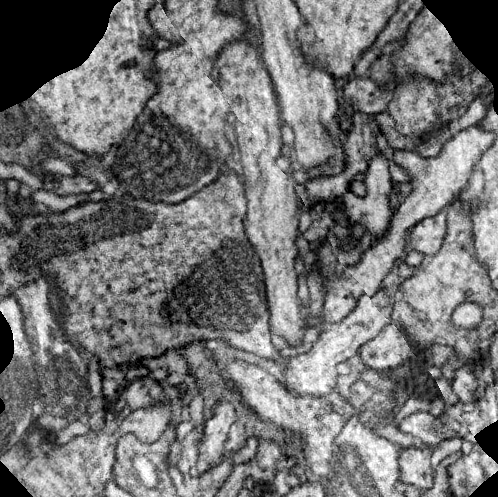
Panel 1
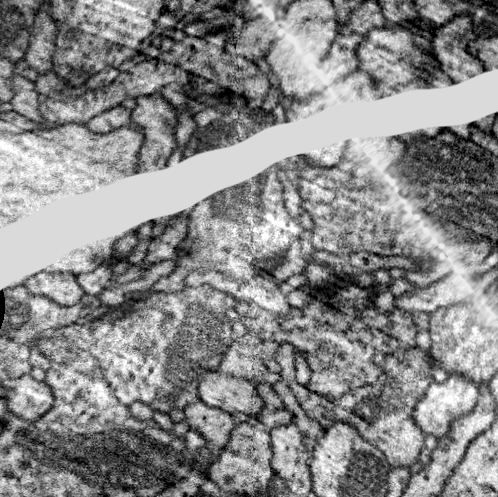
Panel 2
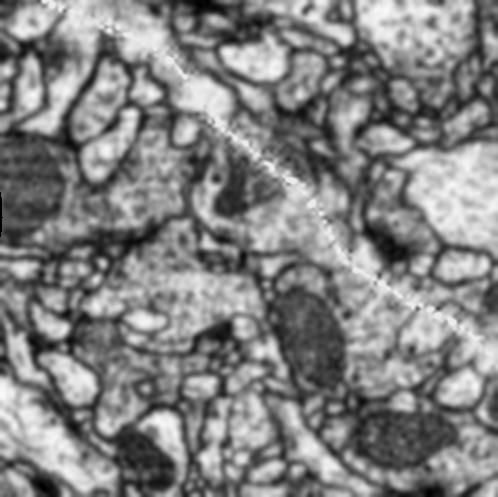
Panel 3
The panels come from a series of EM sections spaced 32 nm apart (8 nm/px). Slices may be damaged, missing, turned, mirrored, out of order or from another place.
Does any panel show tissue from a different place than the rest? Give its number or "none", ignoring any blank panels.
1

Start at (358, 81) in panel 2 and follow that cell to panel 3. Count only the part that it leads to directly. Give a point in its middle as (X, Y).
(97, 160)

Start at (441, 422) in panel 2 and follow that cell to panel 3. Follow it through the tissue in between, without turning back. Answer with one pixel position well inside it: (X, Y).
(76, 384)

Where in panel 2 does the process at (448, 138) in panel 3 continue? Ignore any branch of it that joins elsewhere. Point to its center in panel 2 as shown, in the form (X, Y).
(25, 102)

